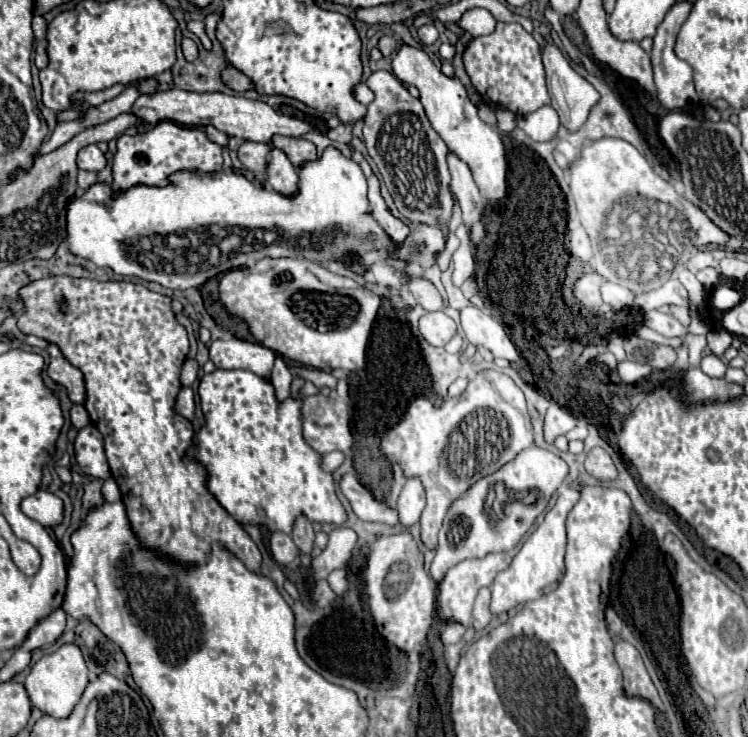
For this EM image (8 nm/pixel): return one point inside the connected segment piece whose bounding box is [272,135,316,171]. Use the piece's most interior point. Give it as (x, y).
(297, 150)

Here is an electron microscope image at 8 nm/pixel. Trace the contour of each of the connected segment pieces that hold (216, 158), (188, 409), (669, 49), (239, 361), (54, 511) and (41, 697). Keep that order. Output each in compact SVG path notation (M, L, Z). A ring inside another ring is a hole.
M170 121L158 123L154 129L138 135L120 135L116 139L116 153L112 159L112 189L122 193L132 185L168 185L170 175L176 171L200 171L200 173L214 173L222 169L222 147L208 141L206 133L196 127L182 127Z
M182 389L176 397L176 405L174 405L176 413L186 417L186 419L194 419L194 393L192 389Z
M676 3L660 23L656 35L654 35L654 49L652 49L652 67L654 67L654 81L658 87L658 101L664 109L674 111L674 109L684 109L692 103L698 101L696 89L694 89L694 79L692 79L692 67L678 59L674 53L674 43L676 43L676 33L680 31L680 25L686 21L690 13L688 3Z
M232 337L228 341L214 341L210 345L210 359L216 369L246 369L268 381L276 353L260 343L238 341Z
M40 489L38 493L26 497L22 501L22 511L30 519L34 519L40 525L50 527L50 529L60 525L62 519L64 519L64 503L62 503L62 499L56 497L50 491L46 491L46 489Z
M62 645L58 651L44 655L38 663L32 665L32 671L24 683L32 705L38 707L44 715L50 715L56 719L64 719L72 713L86 685L88 685L88 667L76 645Z

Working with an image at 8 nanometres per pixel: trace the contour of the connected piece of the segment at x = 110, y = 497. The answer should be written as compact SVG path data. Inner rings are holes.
M113 477L104 481L102 485L102 495L104 495L104 501L117 501L117 483Z

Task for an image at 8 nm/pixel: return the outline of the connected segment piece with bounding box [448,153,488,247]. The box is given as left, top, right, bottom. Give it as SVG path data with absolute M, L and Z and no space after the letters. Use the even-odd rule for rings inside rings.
M448 153L448 167L452 173L452 191L462 209L462 223L468 229L470 243L478 247L486 235L486 217L484 217L484 199L472 179L468 165L464 165L456 155Z

